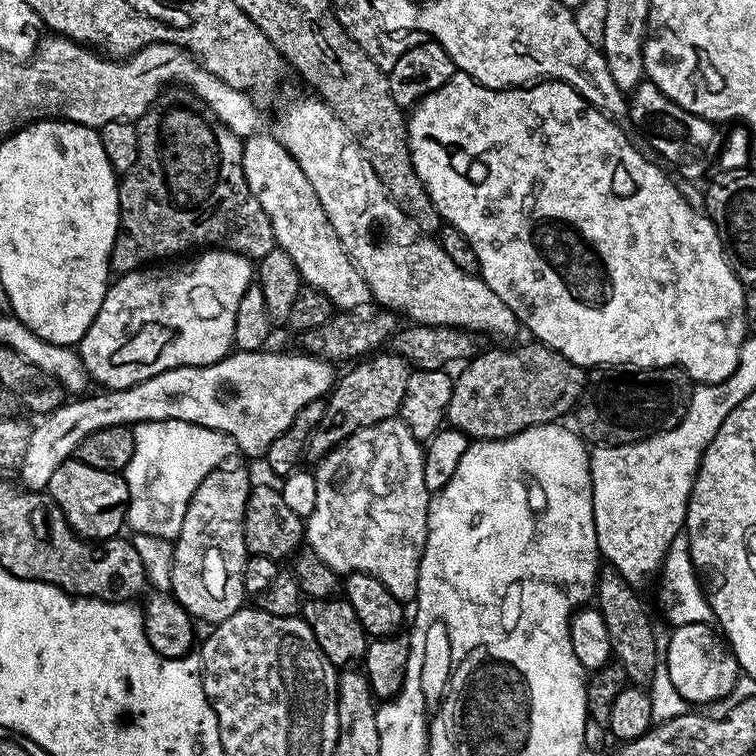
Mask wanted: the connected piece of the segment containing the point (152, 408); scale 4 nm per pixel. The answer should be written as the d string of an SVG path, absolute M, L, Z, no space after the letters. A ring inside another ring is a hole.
M303 350L296 352L259 352L233 351L223 356L218 362L206 366L182 366L174 370L166 370L162 374L154 374L154 378L146 378L146 382L138 382L129 388L113 388L97 391L97 396L84 394L47 413L39 425L33 427L30 443L26 445L26 458L22 458L22 466L18 469L19 483L28 490L47 489L54 470L62 466L62 462L75 457L78 442L86 438L86 434L94 434L94 430L102 430L106 426L135 426L142 422L162 422L163 420L181 420L209 428L215 432L223 432L232 437L232 443L248 456L263 457L267 453L270 442L278 438L294 422L294 414L306 406L306 402L321 399L333 387L333 365L327 360L309 356Z

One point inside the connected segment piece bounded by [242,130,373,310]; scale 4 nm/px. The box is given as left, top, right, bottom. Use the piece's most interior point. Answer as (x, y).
(301, 229)

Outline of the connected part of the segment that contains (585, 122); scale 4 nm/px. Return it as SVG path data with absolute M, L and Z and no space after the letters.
M457 70L452 75L450 82L446 82L426 98L422 98L419 104L411 109L410 115L407 117L407 122L408 145L410 146L410 154L412 155L412 165L418 174L418 178L422 178L422 182L430 194L430 198L434 202L434 206L447 223L453 224L455 228L462 230L462 234L466 234L470 246L474 246L474 254L478 254L478 262L480 263L478 275L480 279L486 282L486 286L490 286L490 290L494 290L494 294L498 294L498 298L502 298L502 302L506 302L506 306L510 306L510 310L514 310L517 321L523 327L525 324L536 335L533 337L539 343L547 347L552 347L558 354L564 355L570 362L580 364L585 370L592 370L597 366L631 366L633 368L678 367L683 368L696 384L717 384L726 378L730 378L730 374L734 372L734 366L738 366L738 350L742 350L742 342L746 339L746 333L749 331L748 321L744 319L746 288L742 281L732 273L732 267L728 265L728 257L724 254L724 247L720 241L718 230L712 225L712 219L710 217L703 211L692 208L690 202L686 202L686 198L680 193L680 187L677 181L675 179L672 181L659 168L661 165L655 159L644 156L639 152L633 146L629 133L622 131L610 117L605 116L593 104L584 100L582 94L575 92L574 89L562 80L545 80L543 82L533 82L527 86L513 86L511 88L487 88L485 84L479 84L473 76L467 76L464 72Z

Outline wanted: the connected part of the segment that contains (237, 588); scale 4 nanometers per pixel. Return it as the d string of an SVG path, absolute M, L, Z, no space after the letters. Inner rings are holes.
M228 467L211 471L191 496L170 564L171 595L193 619L208 622L210 626L236 613L247 595L242 575L249 553L245 548L243 520L254 482L246 469Z

